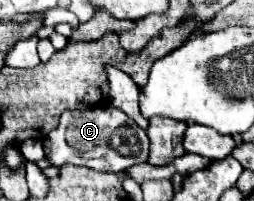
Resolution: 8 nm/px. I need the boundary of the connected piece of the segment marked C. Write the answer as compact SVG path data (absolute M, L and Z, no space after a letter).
M112 106L64 112L58 128L52 130L42 140L44 156L48 158L52 166L62 166L70 162L78 166L88 166L96 172L122 172L134 166L136 164L136 132L144 132L144 130L130 118L122 118L122 116L124 114Z

